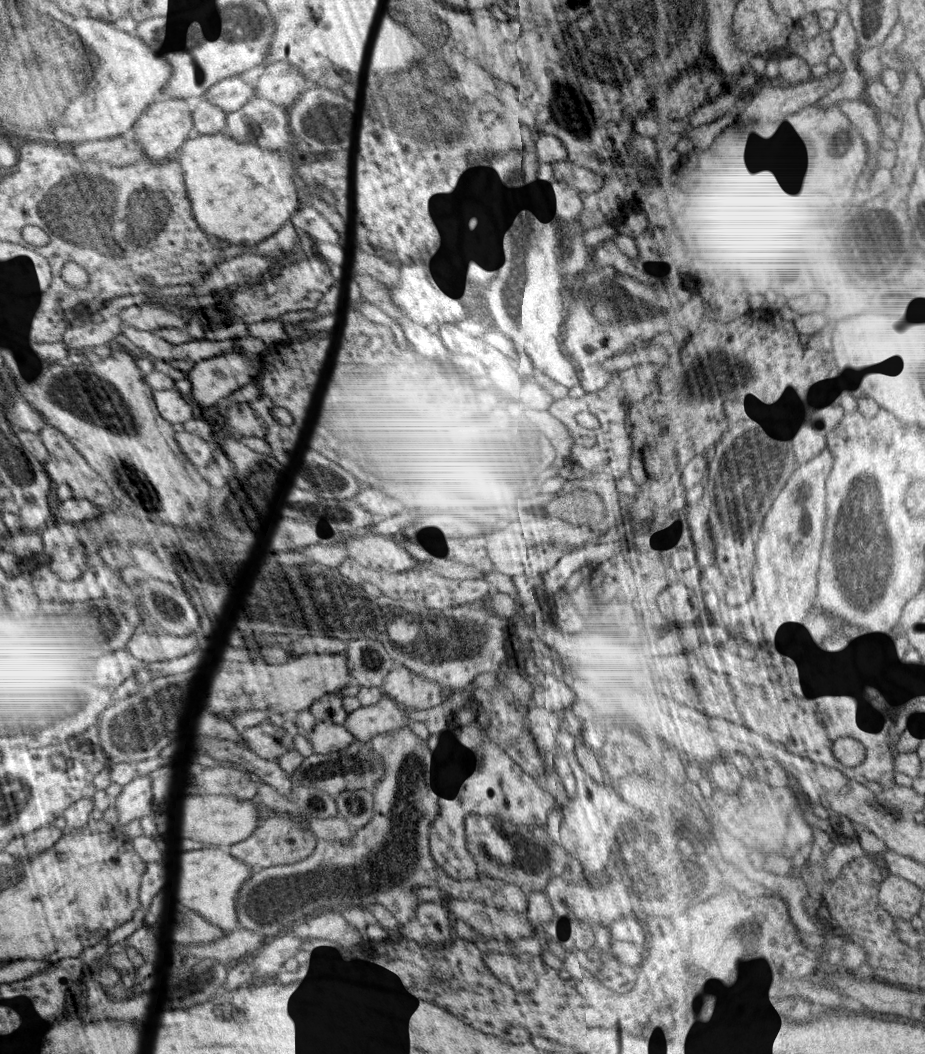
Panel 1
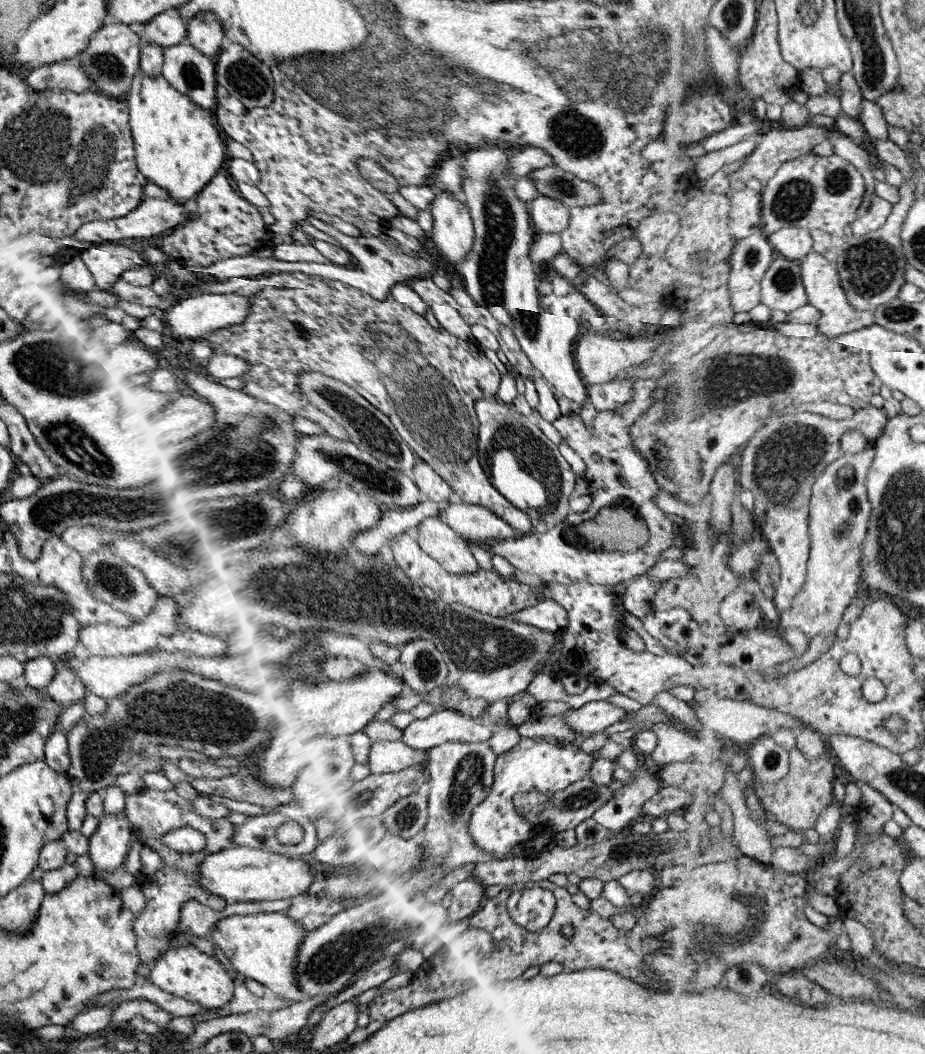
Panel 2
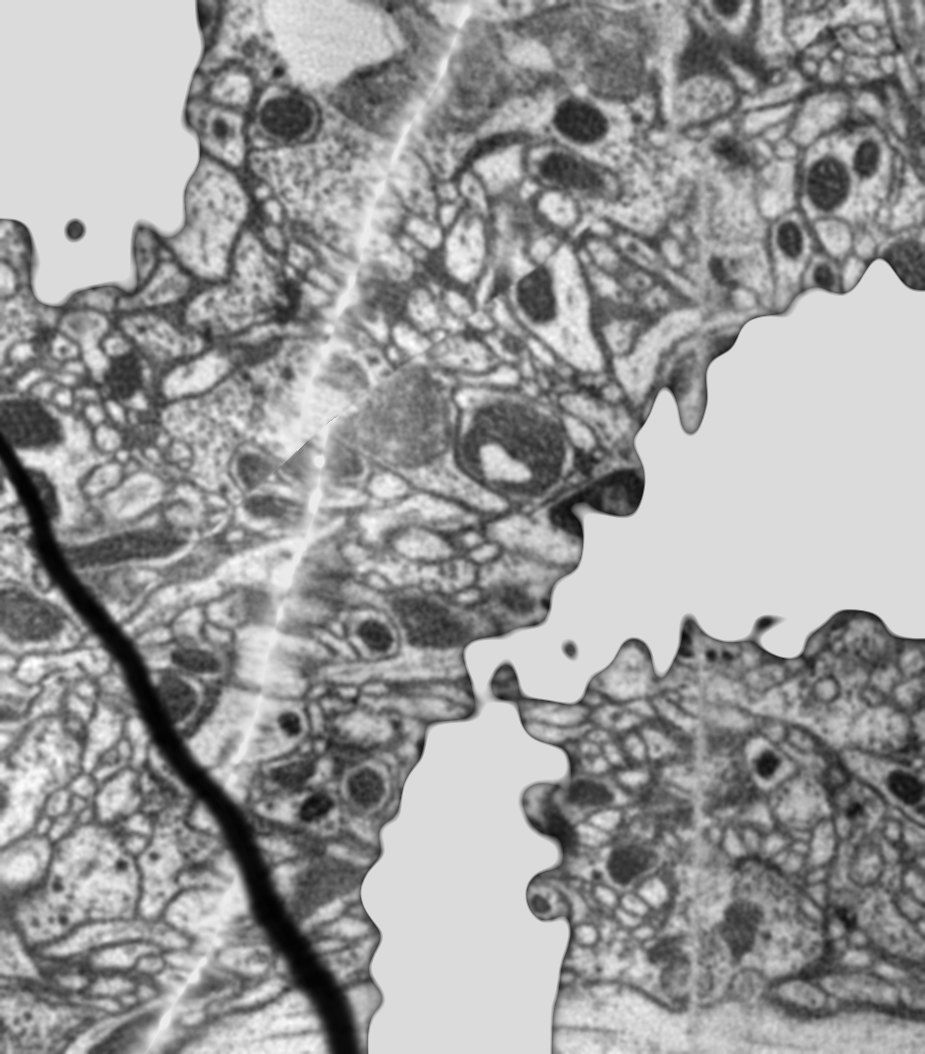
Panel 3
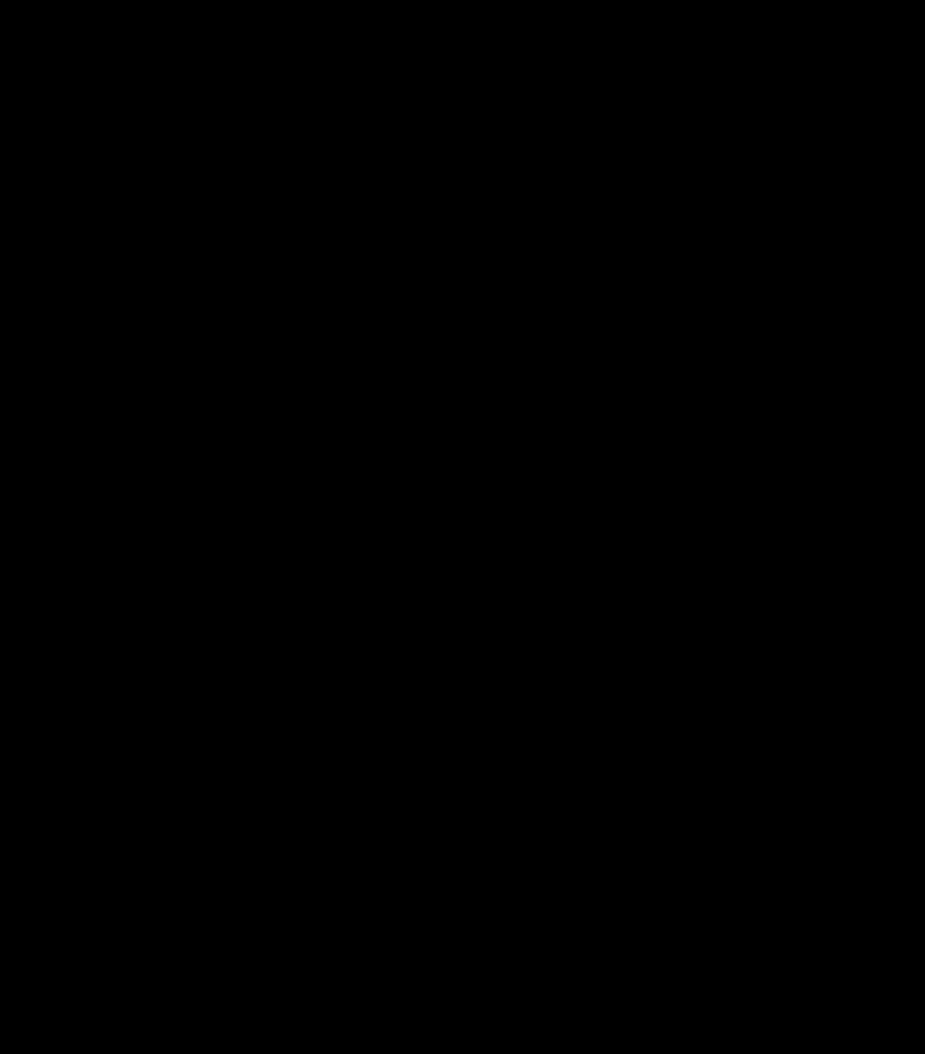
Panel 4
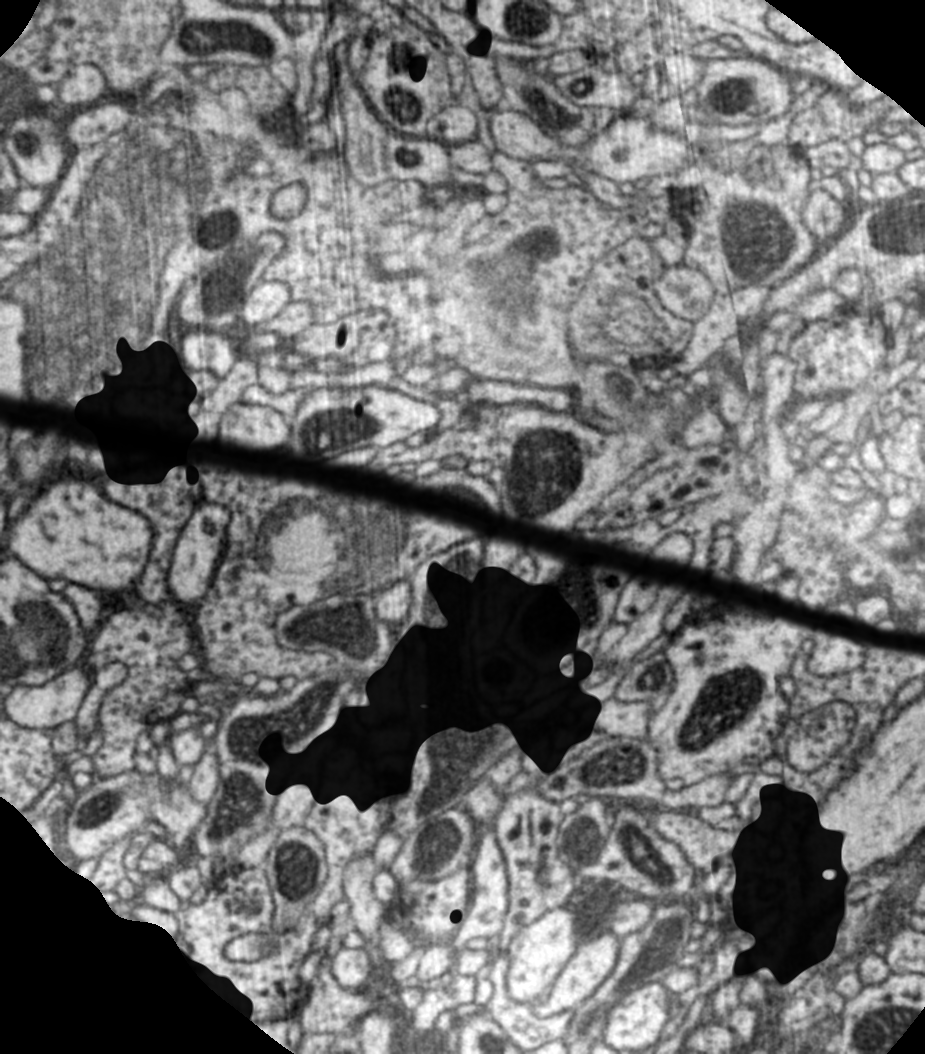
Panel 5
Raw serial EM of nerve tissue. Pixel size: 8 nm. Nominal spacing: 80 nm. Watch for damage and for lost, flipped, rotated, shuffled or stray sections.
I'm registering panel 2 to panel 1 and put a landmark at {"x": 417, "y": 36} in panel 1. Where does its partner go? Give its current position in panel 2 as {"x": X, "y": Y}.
{"x": 366, "y": 20}

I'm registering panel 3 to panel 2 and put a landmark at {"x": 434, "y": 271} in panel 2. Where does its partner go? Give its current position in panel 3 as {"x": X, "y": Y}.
{"x": 445, "y": 286}

